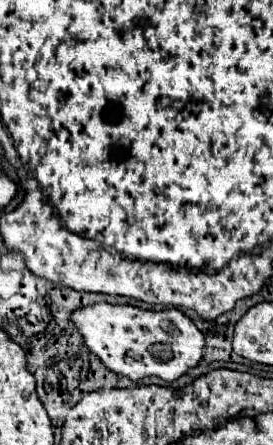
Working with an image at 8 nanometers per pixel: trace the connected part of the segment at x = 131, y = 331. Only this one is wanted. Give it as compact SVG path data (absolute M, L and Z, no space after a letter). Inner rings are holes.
M95 304L75 312L73 320L77 320L77 328L83 334L87 348L97 354L111 372L135 382L145 376L157 376L165 382L173 382L195 368L203 358L203 332L177 308L155 312L133 306Z

